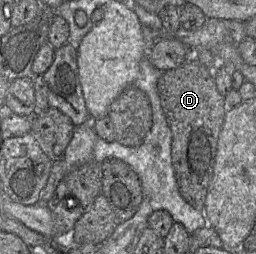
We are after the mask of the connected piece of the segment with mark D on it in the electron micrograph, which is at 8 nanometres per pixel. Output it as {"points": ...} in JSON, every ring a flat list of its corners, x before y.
{"points":[[192,56,179,67,164,71,157,83,161,106,172,132,171,161,179,193,193,208,200,211,204,211,213,177,218,138,226,115,225,97,216,88,213,71]]}

